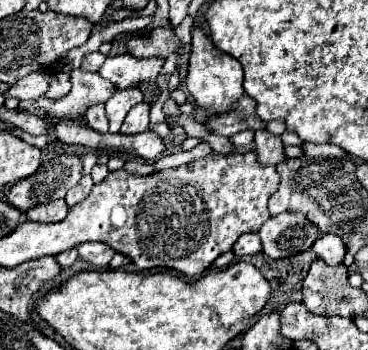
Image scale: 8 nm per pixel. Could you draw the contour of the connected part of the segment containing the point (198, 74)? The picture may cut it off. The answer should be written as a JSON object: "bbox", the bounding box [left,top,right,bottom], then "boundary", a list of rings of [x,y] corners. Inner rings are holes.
{"bbox":[185,27,243,113],"boundary":[[[193,27],[193,31],[191,31],[191,55],[189,55],[185,85],[187,85],[187,91],[193,95],[193,99],[205,111],[223,113],[233,101],[237,101],[243,95],[243,69],[235,57],[219,51],[213,45],[213,41],[203,33],[203,29]]]}

